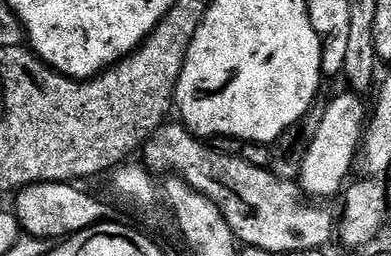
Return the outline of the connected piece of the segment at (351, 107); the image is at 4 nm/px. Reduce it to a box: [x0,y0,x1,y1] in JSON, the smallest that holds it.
[301,93,367,199]

